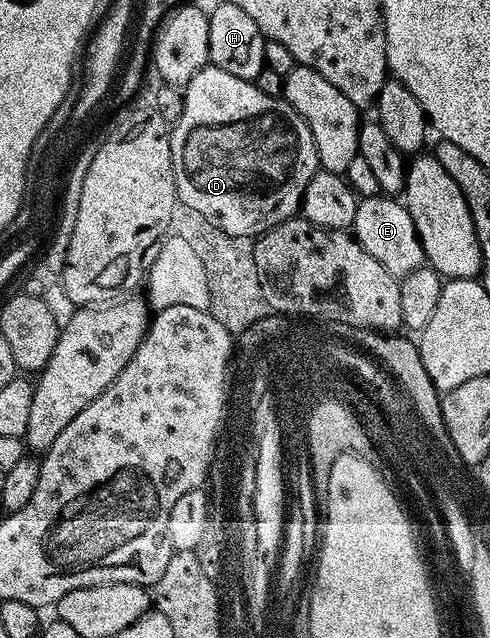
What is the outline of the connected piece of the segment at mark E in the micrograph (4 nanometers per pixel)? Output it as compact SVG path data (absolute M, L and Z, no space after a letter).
M383 194L363 197L356 205L351 231L366 254L378 258L378 262L382 262L382 266L386 266L386 270L390 270L394 277L403 278L425 263L418 230L414 230L408 209L399 199Z

